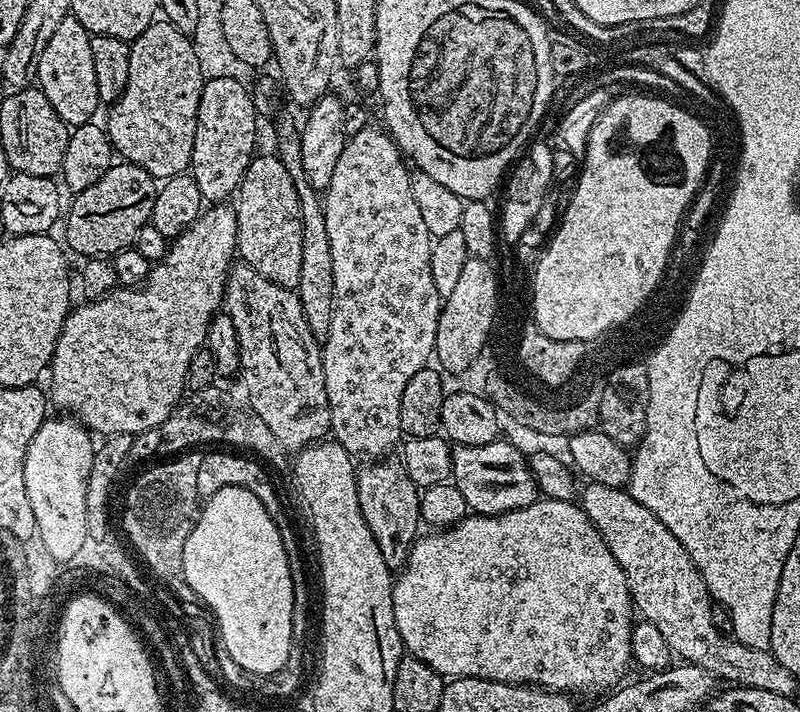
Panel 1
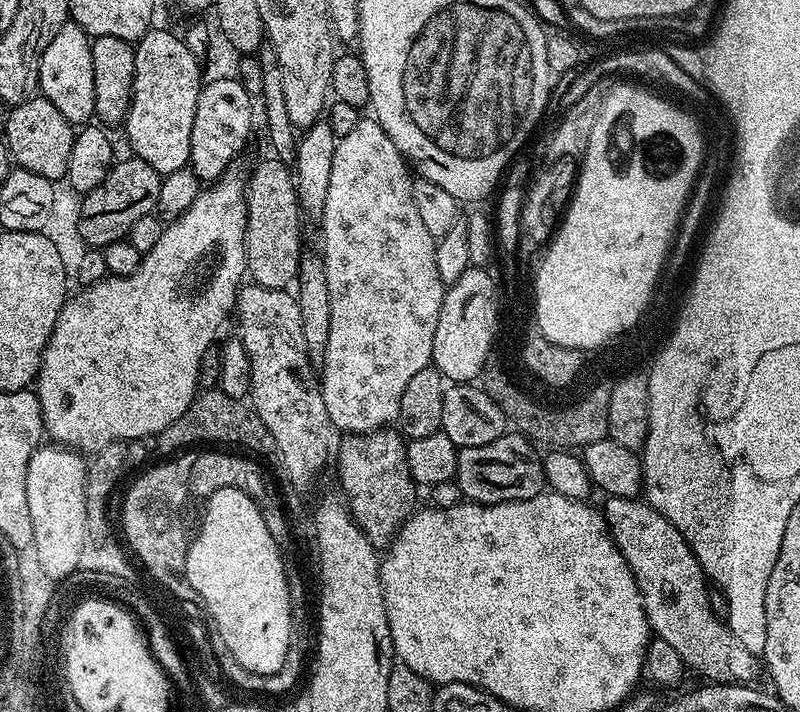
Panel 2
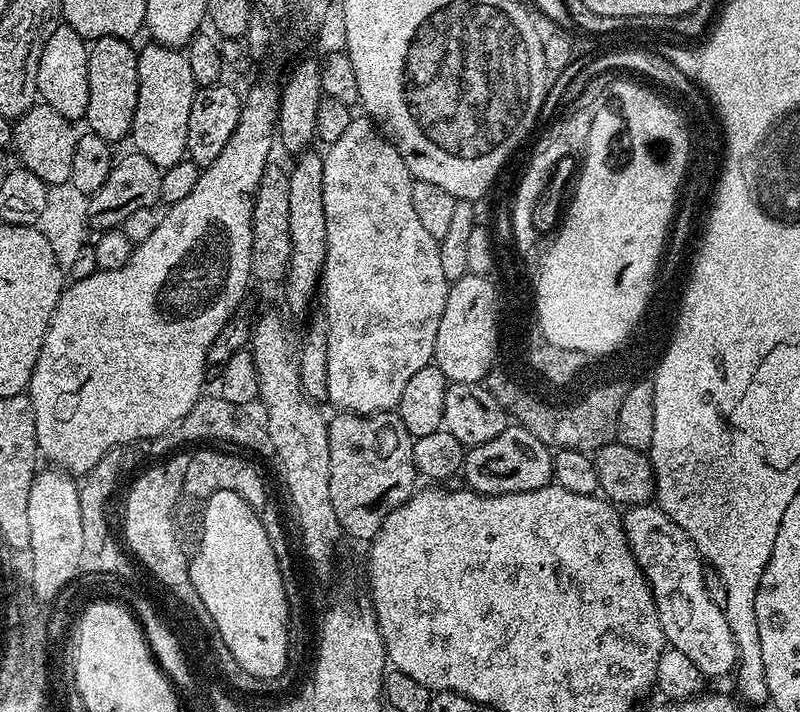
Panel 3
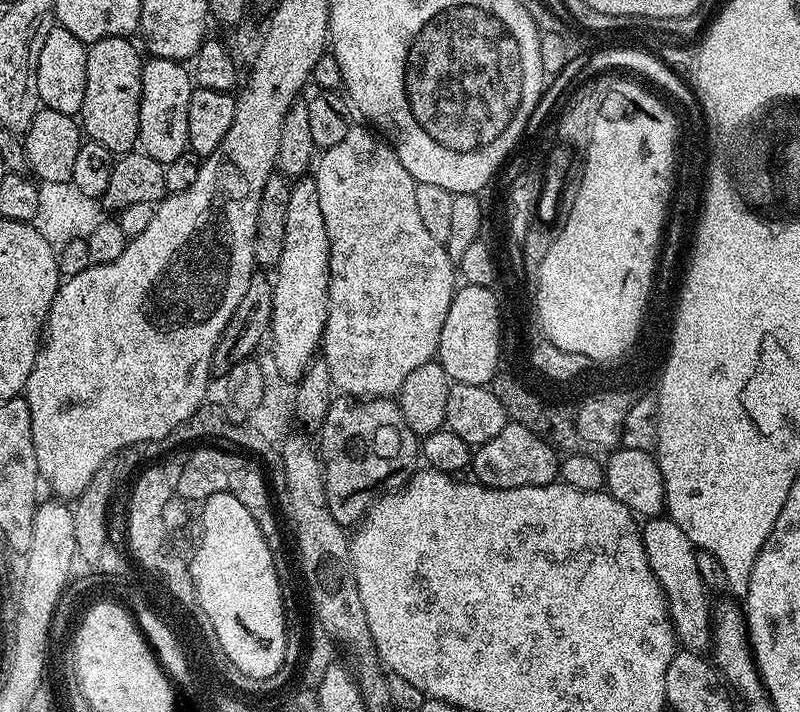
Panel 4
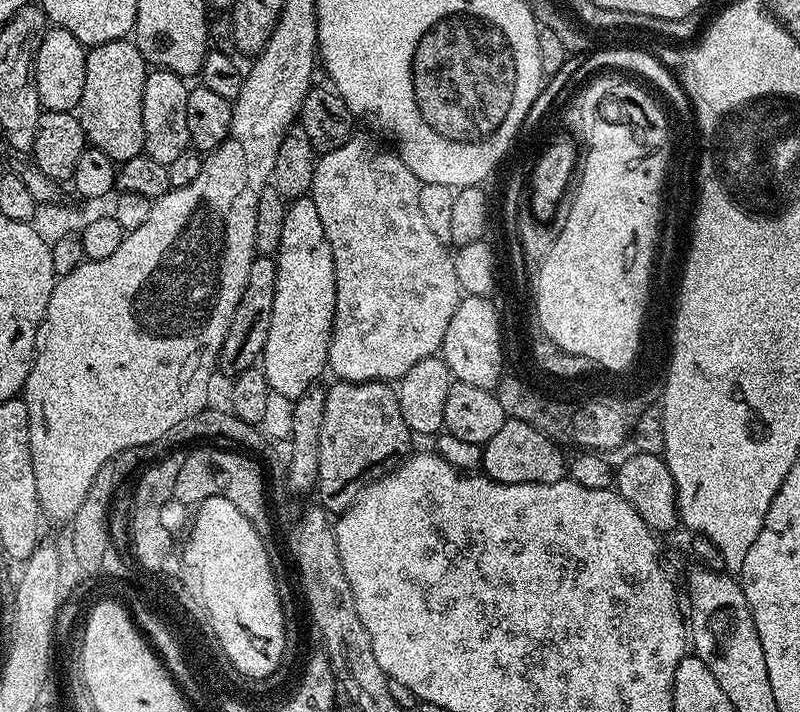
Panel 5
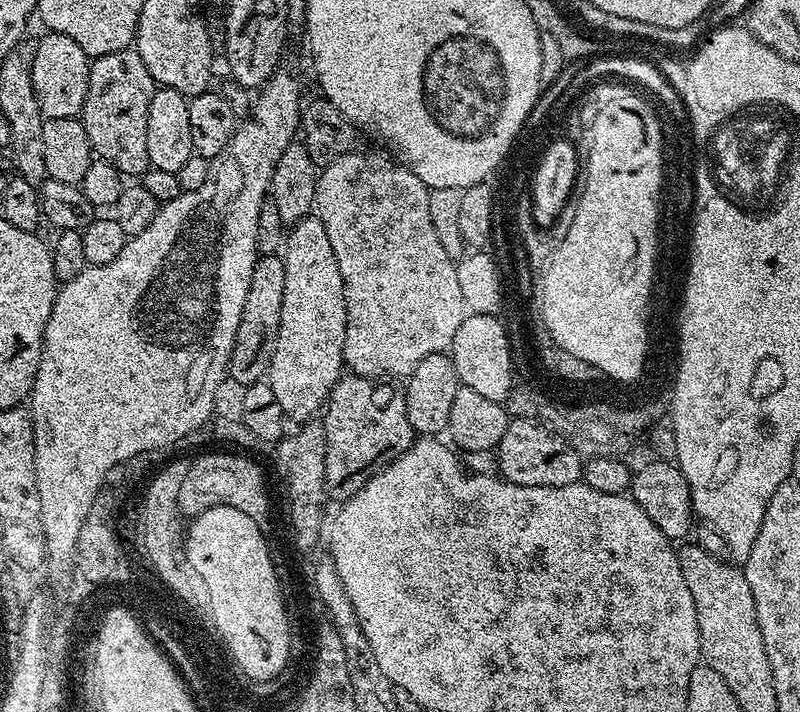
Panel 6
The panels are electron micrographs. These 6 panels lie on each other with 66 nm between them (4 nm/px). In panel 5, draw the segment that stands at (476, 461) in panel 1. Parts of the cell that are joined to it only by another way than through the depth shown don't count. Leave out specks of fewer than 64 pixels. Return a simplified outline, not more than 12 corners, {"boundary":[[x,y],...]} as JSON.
{"boundary":[[505,419],[482,446],[482,472],[503,484],[565,479],[565,449]]}

